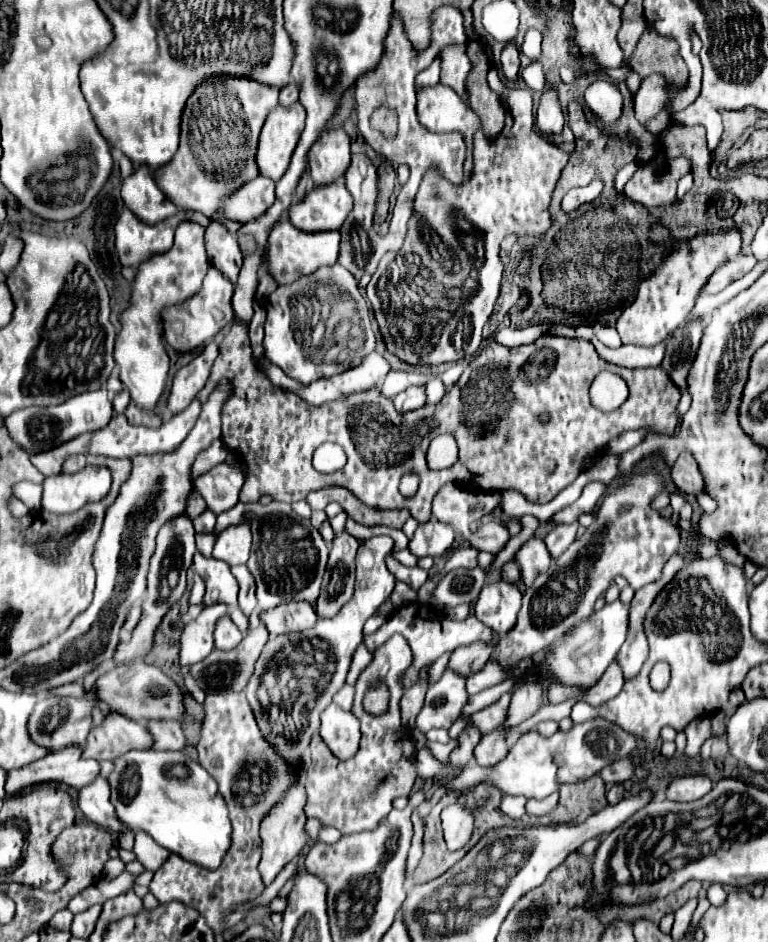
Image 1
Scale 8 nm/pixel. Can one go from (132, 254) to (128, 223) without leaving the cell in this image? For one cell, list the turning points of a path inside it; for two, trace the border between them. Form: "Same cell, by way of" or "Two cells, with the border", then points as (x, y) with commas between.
Same cell, by way of (136, 229)

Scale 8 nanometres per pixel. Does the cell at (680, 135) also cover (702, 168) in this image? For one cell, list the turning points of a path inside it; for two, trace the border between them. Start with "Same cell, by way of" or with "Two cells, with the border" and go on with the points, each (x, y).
Same cell, by way of (691, 152)

